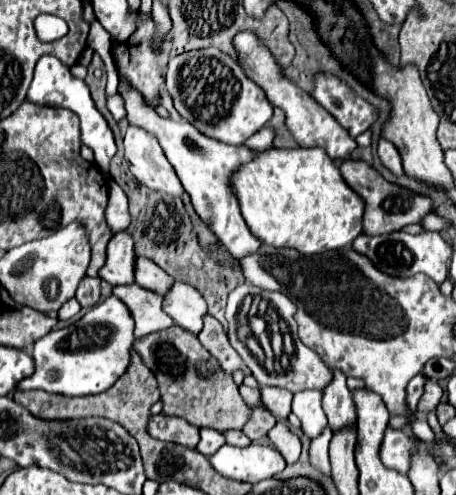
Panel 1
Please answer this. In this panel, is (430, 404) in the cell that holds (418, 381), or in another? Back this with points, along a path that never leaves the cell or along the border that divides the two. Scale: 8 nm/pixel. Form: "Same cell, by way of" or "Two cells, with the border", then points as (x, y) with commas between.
Two cells, with the border (417, 410), (418, 402), (420, 401), (422, 394), (424, 393), (424, 386), (426, 385), (426, 382), (428, 382), (429, 379)

